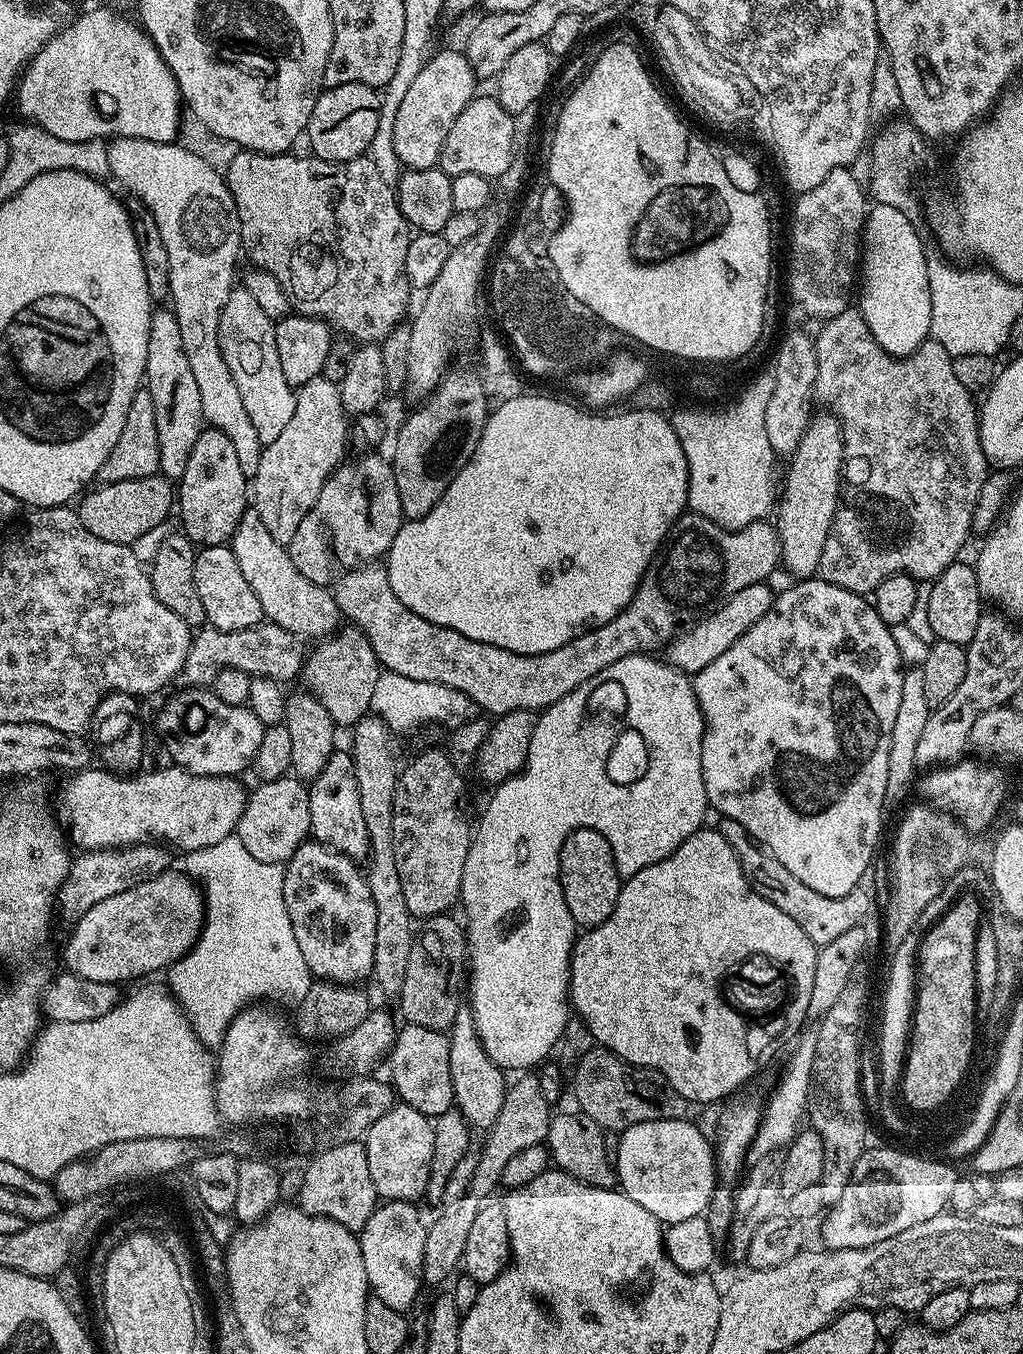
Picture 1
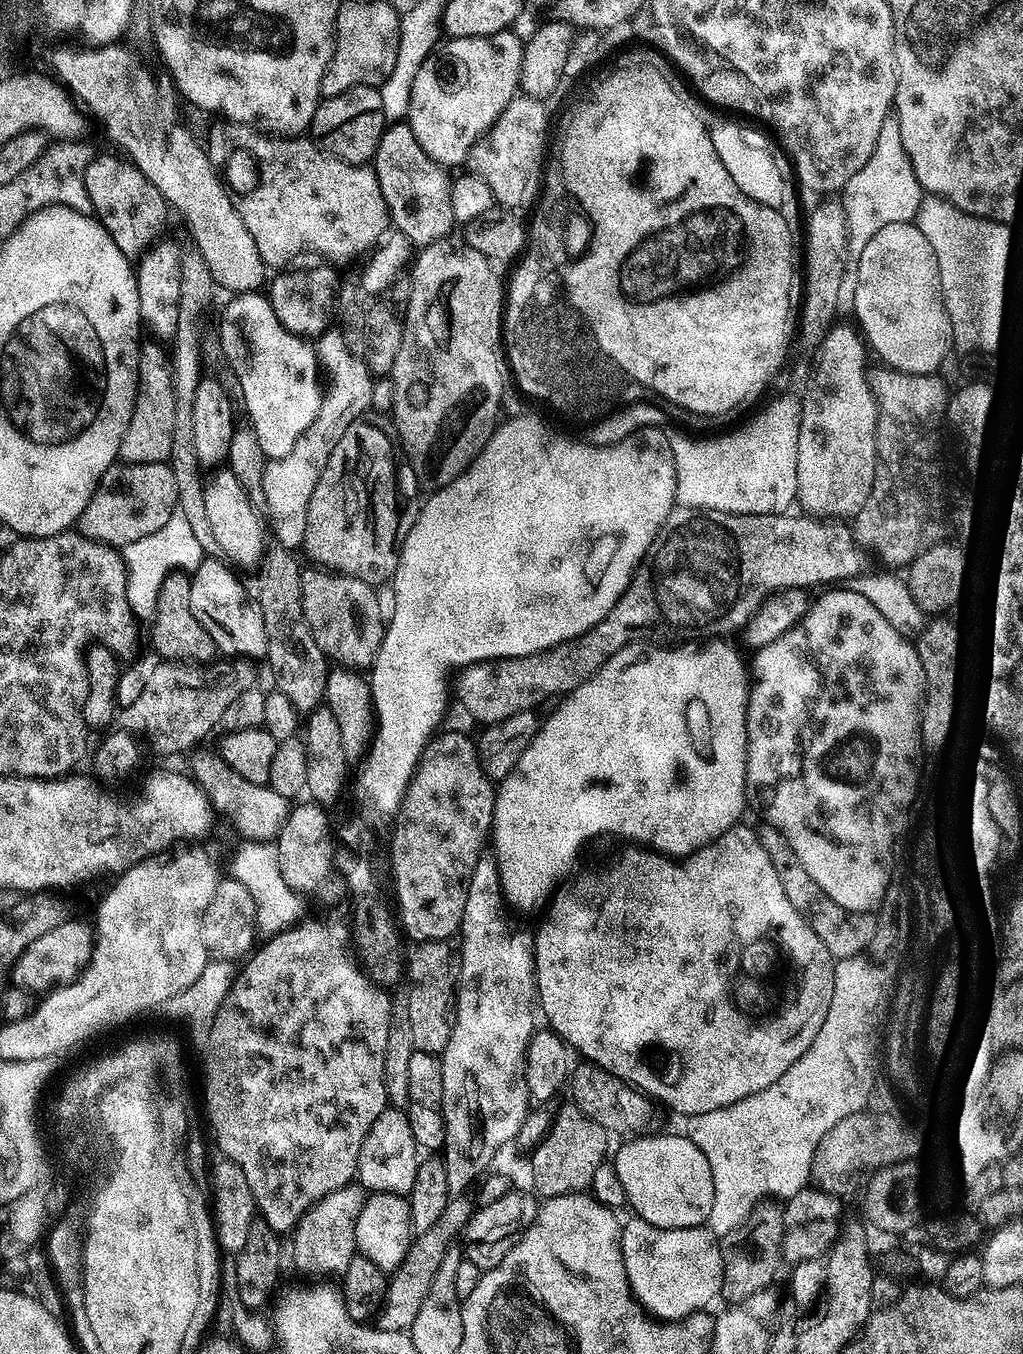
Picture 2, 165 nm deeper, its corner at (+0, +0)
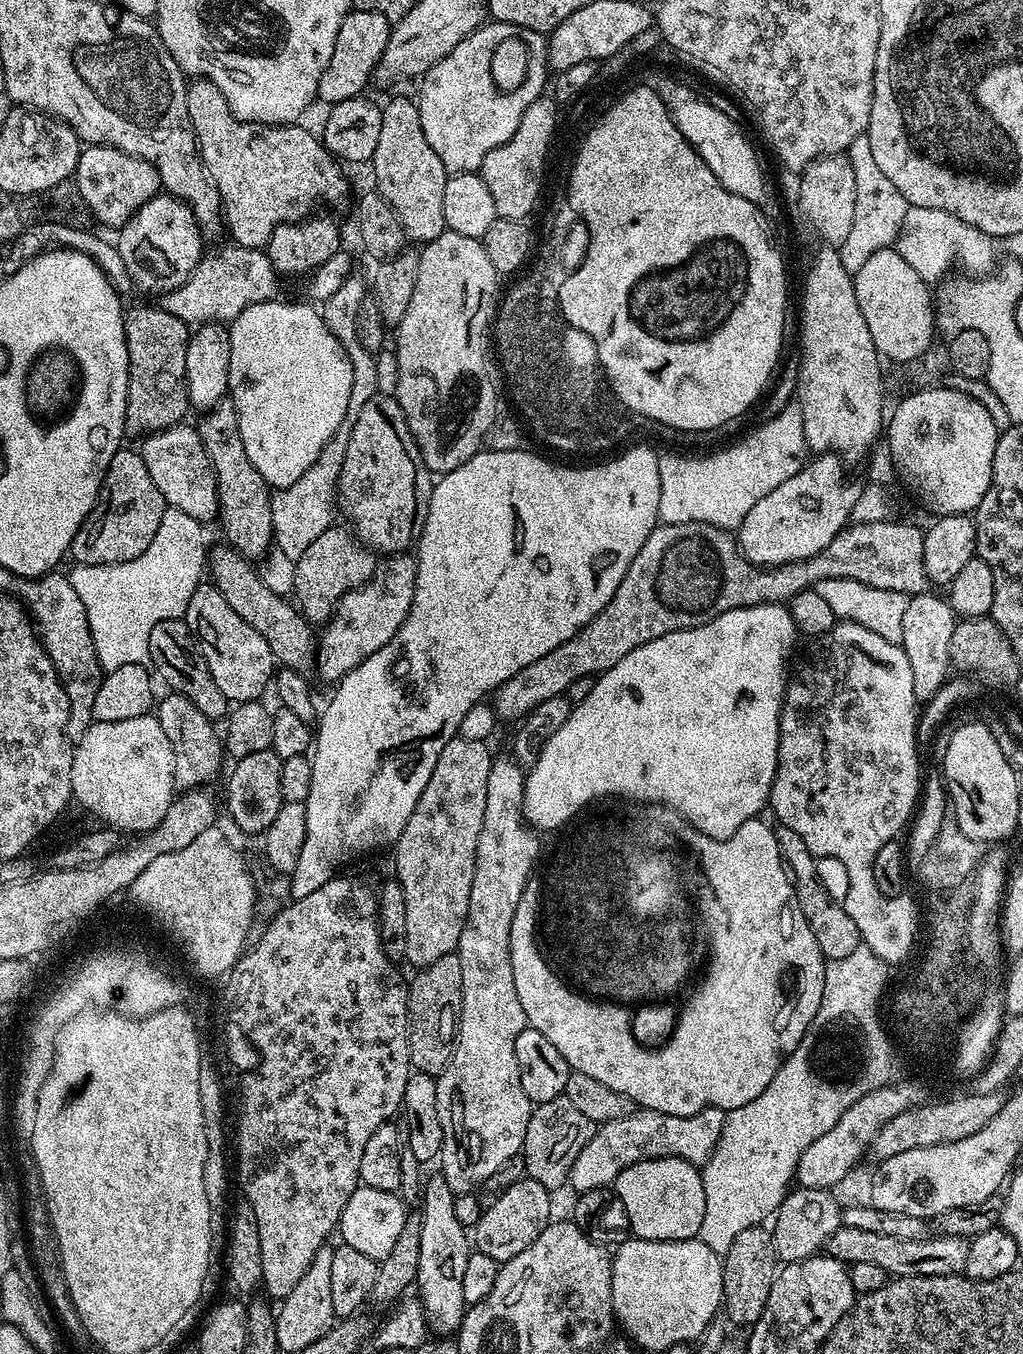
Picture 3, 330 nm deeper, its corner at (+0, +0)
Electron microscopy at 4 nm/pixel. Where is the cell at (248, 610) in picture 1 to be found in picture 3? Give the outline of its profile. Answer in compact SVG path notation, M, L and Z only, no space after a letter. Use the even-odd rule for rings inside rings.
M201 582L190 598L188 609L182 617L192 632L195 643L200 649L210 674L214 678L214 686L218 686L221 694L230 702L260 700L264 687L274 680L274 657L270 646L266 646L266 638L254 630L230 607L230 602L222 598L222 594L211 582Z

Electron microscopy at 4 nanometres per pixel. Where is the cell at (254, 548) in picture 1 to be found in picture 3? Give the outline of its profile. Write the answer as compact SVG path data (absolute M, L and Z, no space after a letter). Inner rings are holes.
M181 422L172 428L163 428L141 439L139 444L142 462L146 462L146 470L150 470L154 486L162 490L162 498L167 507L182 510L201 522L217 519L220 503L216 493L216 472L202 446L199 431L193 425L191 428L188 422Z

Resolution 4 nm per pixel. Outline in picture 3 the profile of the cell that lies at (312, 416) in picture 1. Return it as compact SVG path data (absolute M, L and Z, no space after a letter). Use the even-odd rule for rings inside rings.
M349 274L342 286L330 298L326 298L322 303L322 315L330 334L338 338L342 350L350 358L350 366L354 374L354 382L350 390L350 402L348 403L348 420L343 423L340 429L340 436L332 444L326 445L322 454L316 456L314 463L304 469L304 479L300 480L295 487L284 491L283 495L272 497L272 539L280 536L280 543L274 547L282 550L286 558L296 561L302 558L302 553L308 549L310 542L318 538L330 527L333 527L332 504L338 500L338 485L342 474L342 462L346 458L346 446L350 442L350 434L354 422L358 418L358 410L366 406L366 402L371 396L377 395L376 379L374 378L375 355L358 342L358 329L354 327L354 322L358 318L358 306L362 303L366 295L366 280L356 274Z

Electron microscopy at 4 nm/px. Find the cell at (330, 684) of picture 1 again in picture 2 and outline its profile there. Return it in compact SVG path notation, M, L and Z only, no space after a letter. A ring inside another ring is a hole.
M324 570L312 571L316 572L301 571L300 601L306 622L314 634L314 642L318 642L318 646L333 665L347 670L371 669L372 664L376 661L386 627L386 616L385 613L380 613L380 600L376 597L377 589L364 580L351 576L329 574Z

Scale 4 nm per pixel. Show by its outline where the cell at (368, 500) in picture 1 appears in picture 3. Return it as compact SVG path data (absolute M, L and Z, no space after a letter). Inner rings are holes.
M379 394L371 396L366 406L358 410L358 418L352 427L350 442L346 446L346 458L342 462L338 485L338 504L339 507L344 507L349 520L347 523L354 529L360 543L373 553L407 553L413 547L414 537L418 532L418 513L422 508L421 501L420 504L416 501L416 468L418 469L419 464L420 451L406 426L402 406L396 397Z

